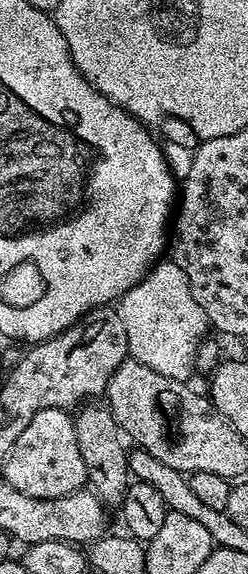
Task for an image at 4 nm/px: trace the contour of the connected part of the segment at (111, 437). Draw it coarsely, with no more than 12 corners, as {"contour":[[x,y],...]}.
{"contour":[[109,407],[73,413],[89,487],[118,506],[132,477]]}

